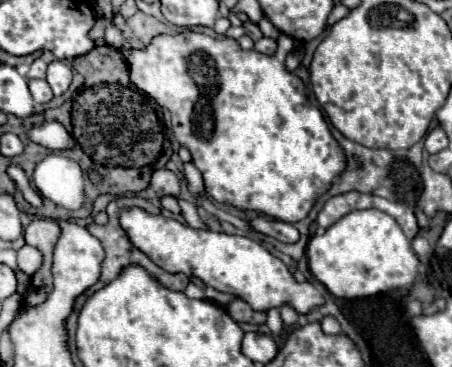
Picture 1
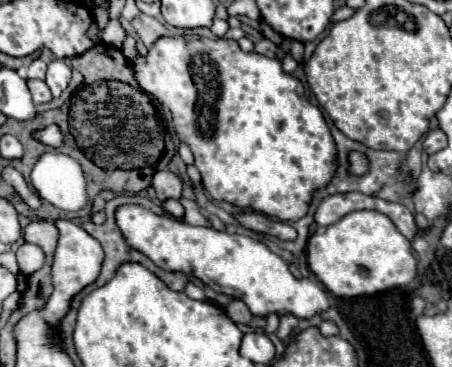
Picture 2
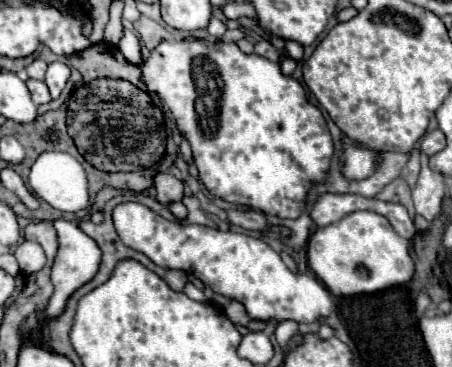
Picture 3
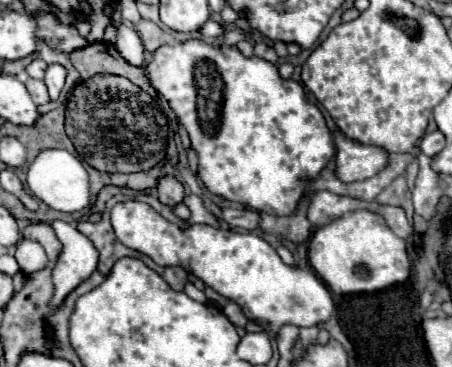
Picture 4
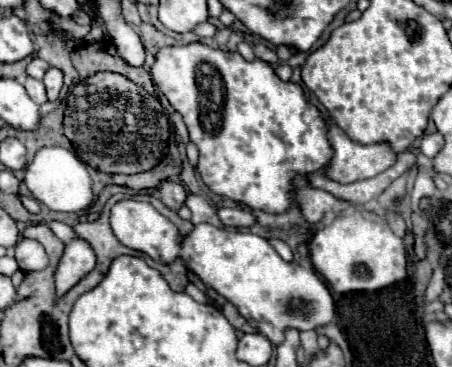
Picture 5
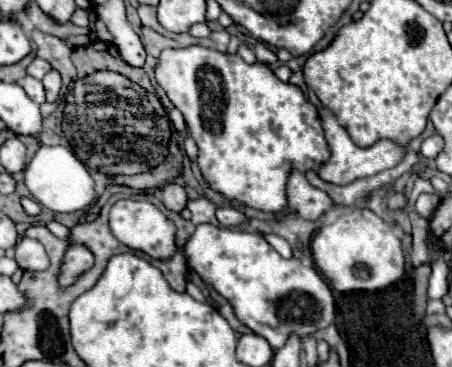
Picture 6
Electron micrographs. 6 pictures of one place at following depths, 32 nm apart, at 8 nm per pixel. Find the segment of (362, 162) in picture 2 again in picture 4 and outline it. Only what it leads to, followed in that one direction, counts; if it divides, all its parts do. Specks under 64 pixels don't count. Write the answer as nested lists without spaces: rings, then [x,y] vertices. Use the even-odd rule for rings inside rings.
[[[342,132],[334,136],[334,144],[338,148],[338,178],[342,182],[356,182],[372,178],[386,166],[386,152],[376,146],[364,146],[348,140]]]

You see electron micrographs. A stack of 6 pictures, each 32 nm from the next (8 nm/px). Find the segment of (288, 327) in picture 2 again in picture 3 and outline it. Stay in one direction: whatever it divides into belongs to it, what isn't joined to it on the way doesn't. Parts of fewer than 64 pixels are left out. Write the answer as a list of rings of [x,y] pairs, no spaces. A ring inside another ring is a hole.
[[[282,320],[280,324],[278,324],[278,328],[276,328],[276,340],[282,344],[282,348],[286,350],[286,344],[290,342],[290,338],[294,336],[294,334],[298,334],[298,324],[294,322],[294,320]]]

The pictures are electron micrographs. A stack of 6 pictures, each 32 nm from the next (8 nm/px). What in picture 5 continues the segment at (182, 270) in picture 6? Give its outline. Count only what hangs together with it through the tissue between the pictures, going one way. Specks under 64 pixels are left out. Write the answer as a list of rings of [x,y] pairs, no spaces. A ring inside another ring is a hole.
[[[144,256],[144,260],[164,276],[164,280],[170,284],[172,290],[182,292],[186,288],[186,284],[188,284],[188,276],[186,276],[188,270],[184,268],[184,264],[180,260],[176,260],[172,264],[158,264],[158,262],[152,262],[148,256]]]

